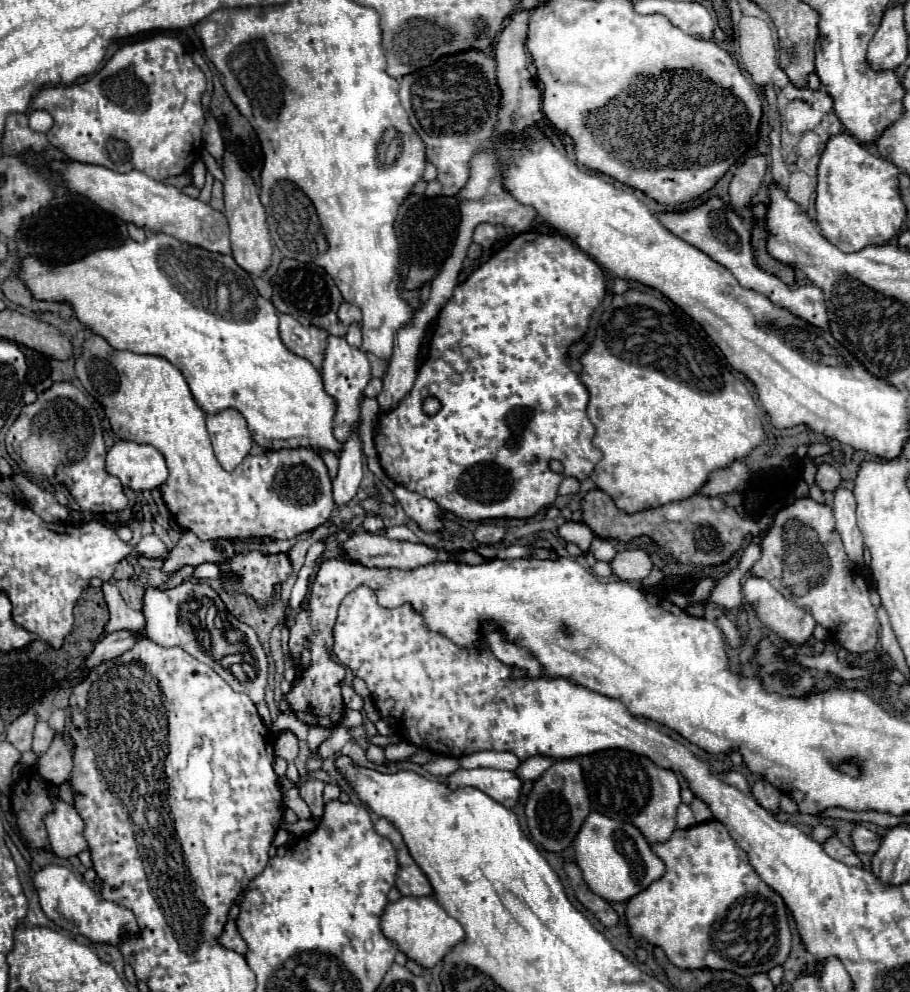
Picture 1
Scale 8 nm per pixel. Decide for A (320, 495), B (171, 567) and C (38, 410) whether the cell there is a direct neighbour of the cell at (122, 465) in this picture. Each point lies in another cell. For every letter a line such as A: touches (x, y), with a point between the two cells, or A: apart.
A: touches (153, 448)
B: apart
C: touches (109, 473)

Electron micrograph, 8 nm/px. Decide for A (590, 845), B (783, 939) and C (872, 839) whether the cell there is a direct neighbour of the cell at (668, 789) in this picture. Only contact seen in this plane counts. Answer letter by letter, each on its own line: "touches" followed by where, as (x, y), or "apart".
A: touches (624, 822)
B: touches (665, 840)
C: apart

